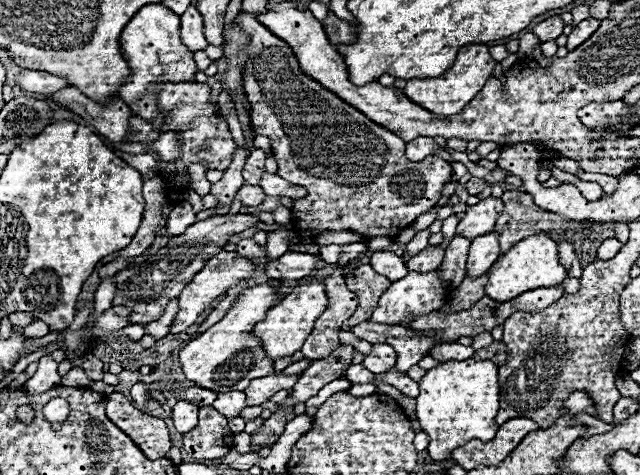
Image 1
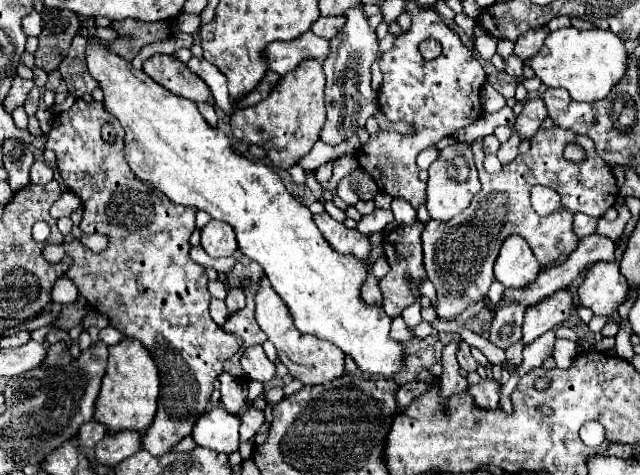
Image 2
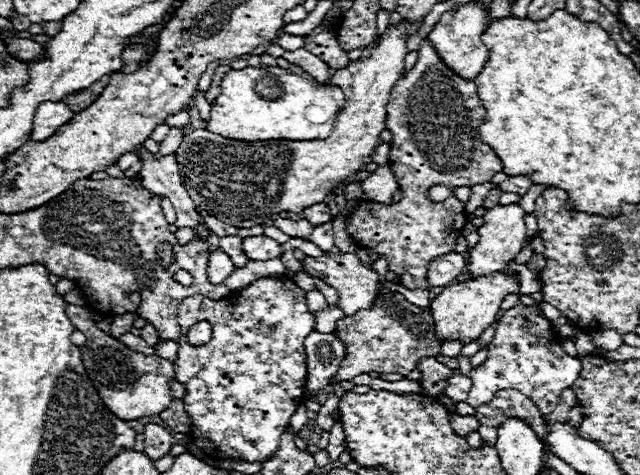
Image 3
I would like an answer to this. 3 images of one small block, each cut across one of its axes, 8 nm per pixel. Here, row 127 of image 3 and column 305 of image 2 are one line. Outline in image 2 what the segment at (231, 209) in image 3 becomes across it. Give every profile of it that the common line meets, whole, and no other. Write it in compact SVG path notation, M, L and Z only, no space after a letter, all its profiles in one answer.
M262 278L260 290L256 292L256 322L268 336L268 340L276 346L280 360L286 364L292 378L300 380L302 384L326 384L334 378L340 378L344 374L344 354L336 350L330 342L320 342L320 338L312 338L312 334L302 334L296 330L292 316L288 314L288 308L284 306L282 298L272 290L270 282Z

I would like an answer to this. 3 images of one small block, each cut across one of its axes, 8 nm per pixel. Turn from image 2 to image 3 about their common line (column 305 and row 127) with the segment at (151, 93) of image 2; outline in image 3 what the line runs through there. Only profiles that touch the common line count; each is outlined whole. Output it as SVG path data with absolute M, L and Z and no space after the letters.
M264 66L264 68L242 68L242 70L230 70L224 74L220 84L220 96L214 100L210 110L210 120L206 122L206 128L214 134L220 134L224 138L242 140L242 142L258 142L258 140L314 140L314 138L326 138L332 132L334 116L344 106L344 94L340 88L332 86L330 82L318 84L312 76L308 76L302 68L290 66L288 70L282 70L278 66Z

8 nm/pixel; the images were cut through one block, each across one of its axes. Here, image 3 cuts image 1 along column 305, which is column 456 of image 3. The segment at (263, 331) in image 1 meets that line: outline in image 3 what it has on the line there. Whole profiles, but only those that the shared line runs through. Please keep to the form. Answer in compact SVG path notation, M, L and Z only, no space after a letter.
M502 272L494 276L478 276L476 280L468 280L462 284L446 286L432 302L430 312L434 316L436 324L436 336L446 340L462 340L462 344L474 342L480 338L480 334L494 322L494 316L500 312L500 304L504 296L518 294L518 276L506 276Z

